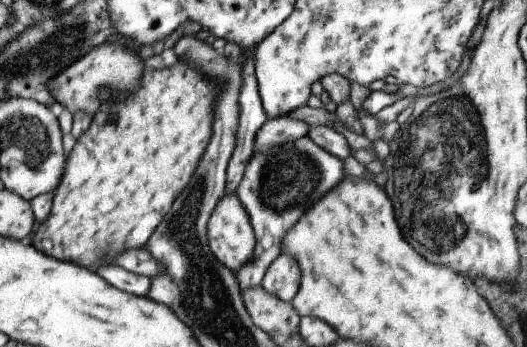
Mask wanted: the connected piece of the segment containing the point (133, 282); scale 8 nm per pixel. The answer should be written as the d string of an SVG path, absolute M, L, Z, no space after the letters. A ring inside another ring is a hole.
M116 265L100 266L95 273L106 284L110 284L110 286L128 294L134 294L134 296L145 297L150 290L150 277L128 272L128 270Z

